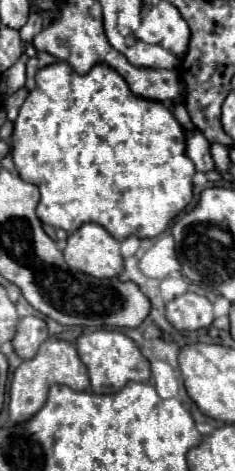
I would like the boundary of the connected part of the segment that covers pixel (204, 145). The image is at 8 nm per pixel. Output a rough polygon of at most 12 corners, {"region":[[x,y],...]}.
{"region":[[203,133],[187,135],[187,155],[197,171],[215,169]]}

